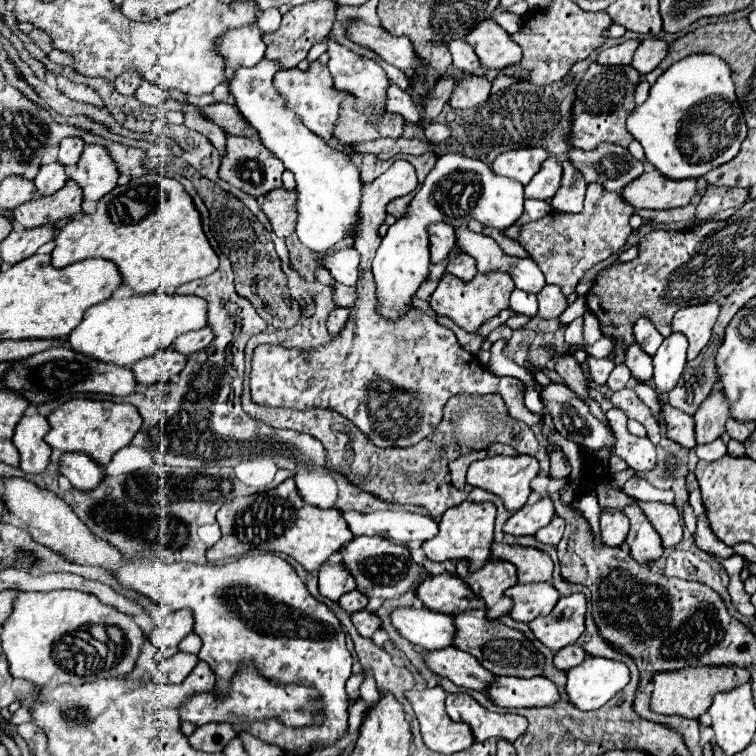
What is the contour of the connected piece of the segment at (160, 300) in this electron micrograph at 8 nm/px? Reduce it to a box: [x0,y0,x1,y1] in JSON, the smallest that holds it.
[69,285,207,366]

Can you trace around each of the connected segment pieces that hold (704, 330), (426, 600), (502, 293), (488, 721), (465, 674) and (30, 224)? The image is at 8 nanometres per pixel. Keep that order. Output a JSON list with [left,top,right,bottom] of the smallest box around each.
[[673,302,719,360],[417,574,483,614],[431,272,515,332],[447,694,527,742],[425,648,495,692],[13,178,83,228]]

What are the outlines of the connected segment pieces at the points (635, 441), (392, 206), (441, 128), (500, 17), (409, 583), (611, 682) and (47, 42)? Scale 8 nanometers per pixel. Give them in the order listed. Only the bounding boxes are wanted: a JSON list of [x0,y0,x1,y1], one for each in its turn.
[[607,408,655,472],[387,192,413,218],[425,122,451,144],[494,10,521,35],[341,536,423,598],[567,656,631,710],[29,28,53,54]]

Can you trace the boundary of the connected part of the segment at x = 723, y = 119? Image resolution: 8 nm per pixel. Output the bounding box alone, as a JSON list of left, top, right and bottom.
[627,54,747,180]

